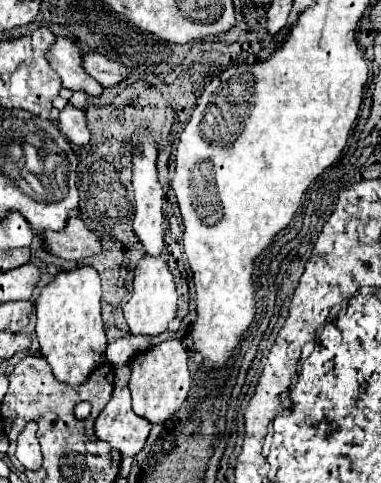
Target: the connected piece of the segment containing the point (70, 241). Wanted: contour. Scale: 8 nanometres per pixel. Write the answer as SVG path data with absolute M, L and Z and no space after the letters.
M70 216L66 226L58 232L52 230L44 232L46 234L42 248L66 260L84 260L102 250L98 238L84 226L84 222L78 216Z

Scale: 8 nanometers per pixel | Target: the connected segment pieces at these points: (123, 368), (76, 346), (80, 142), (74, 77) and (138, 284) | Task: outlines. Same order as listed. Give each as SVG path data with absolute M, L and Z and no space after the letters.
M126 363L114 366L114 383L116 386L127 386L130 380L130 365Z
M78 266L58 272L36 300L36 336L40 352L60 382L76 386L86 380L94 366L106 362L106 330L100 316L100 276L94 266Z
M70 102L66 104L64 110L60 110L60 118L58 118L58 128L60 132L76 146L84 146L90 140L90 132L86 128L86 116L84 110L72 106Z
M56 36L54 46L50 46L46 50L46 60L60 76L62 86L66 86L70 90L84 90L86 94L92 94L92 96L102 94L102 86L90 74L86 74L82 70L80 56L82 56L82 52L76 46L76 42L72 42L70 38L64 38L64 36Z
M168 252L158 256L146 254L136 270L132 282L132 298L124 304L124 316L132 334L162 334L168 328L168 322L176 316L176 286L172 280L172 272L168 268Z

